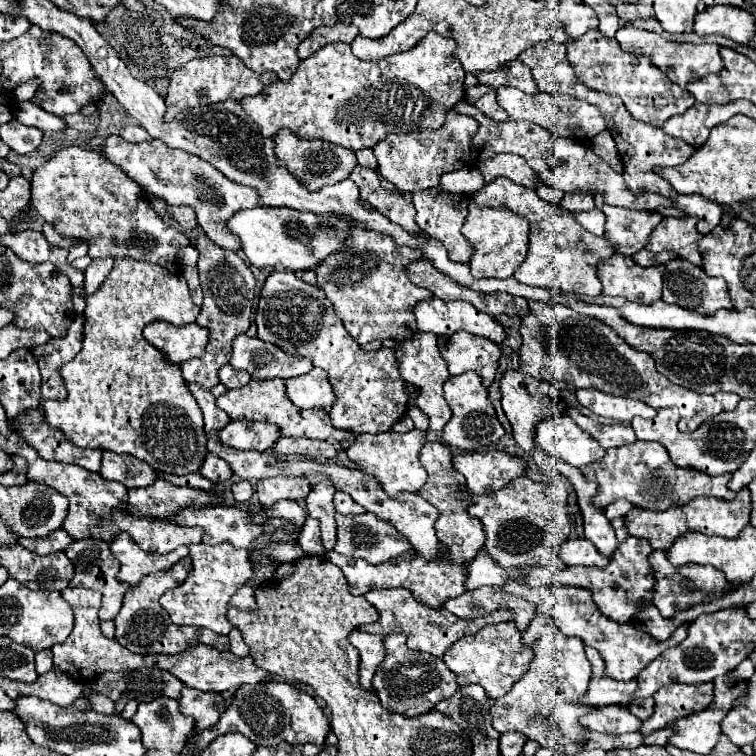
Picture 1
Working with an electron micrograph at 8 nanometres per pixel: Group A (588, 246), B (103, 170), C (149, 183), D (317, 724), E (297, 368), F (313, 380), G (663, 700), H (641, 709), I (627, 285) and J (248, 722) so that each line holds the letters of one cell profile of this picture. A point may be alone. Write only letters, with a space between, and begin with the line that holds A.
A
B
C
D J
E
F
G
H
I

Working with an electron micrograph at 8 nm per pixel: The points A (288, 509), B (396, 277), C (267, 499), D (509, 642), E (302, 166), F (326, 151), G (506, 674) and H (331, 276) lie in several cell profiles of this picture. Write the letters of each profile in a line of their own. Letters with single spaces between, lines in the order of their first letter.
A
B H
C
D G
E F

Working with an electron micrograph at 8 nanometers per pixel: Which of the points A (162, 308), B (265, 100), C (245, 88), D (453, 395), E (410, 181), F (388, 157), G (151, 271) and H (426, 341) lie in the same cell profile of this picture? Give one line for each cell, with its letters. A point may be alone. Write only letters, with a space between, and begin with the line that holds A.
A G
B
C
D
E F
H

